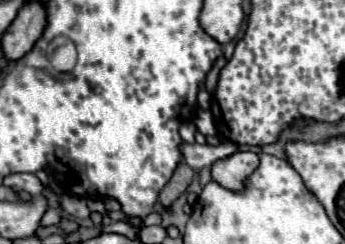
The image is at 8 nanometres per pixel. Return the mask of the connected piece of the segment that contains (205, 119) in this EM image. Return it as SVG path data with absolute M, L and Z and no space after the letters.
M200 111L194 120L194 123L197 125L197 129L203 133L203 135L214 136L217 134L212 114L209 111Z

